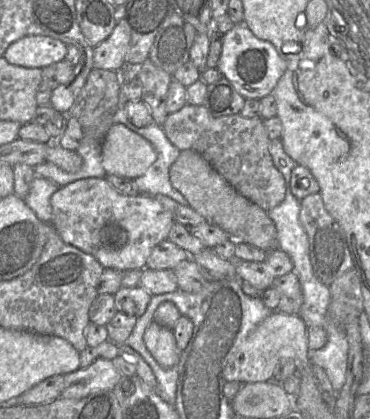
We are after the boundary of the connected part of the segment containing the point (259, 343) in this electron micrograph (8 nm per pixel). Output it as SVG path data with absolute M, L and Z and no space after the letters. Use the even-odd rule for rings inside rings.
M275 310L247 336L226 364L223 377L226 382L238 381L243 384L272 380L274 370L282 359L293 360L298 374L304 371L313 374L304 321L298 314L285 314Z

